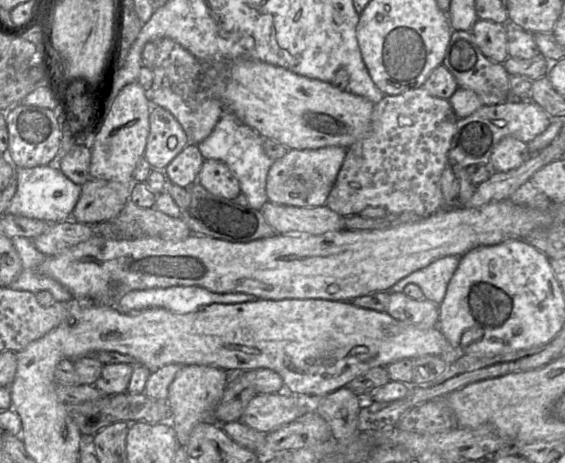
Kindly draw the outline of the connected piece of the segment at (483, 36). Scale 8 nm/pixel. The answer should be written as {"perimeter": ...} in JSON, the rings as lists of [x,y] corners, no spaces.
{"perimeter":[[[479,18],[471,32],[476,44],[486,58],[496,63],[503,63],[508,58],[505,24]]]}

